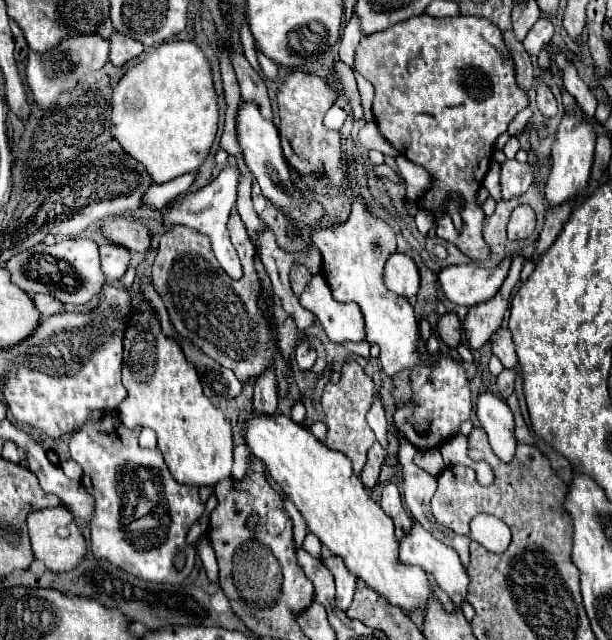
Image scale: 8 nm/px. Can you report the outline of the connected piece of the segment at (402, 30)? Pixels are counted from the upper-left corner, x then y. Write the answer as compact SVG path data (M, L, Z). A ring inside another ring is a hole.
M415 16L383 32L361 38L355 50L353 72L361 74L375 88L373 120L381 136L399 154L431 174L431 186L423 192L419 202L421 208L433 216L437 224L437 238L455 244L473 262L489 262L491 248L481 234L485 212L477 202L477 192L491 166L497 136L505 132L515 114L529 104L529 98L521 92L515 80L513 62L509 58L499 28L493 22L475 16ZM453 198L459 198L459 212L463 218L461 234L455 230L453 220L447 214L447 202Z

